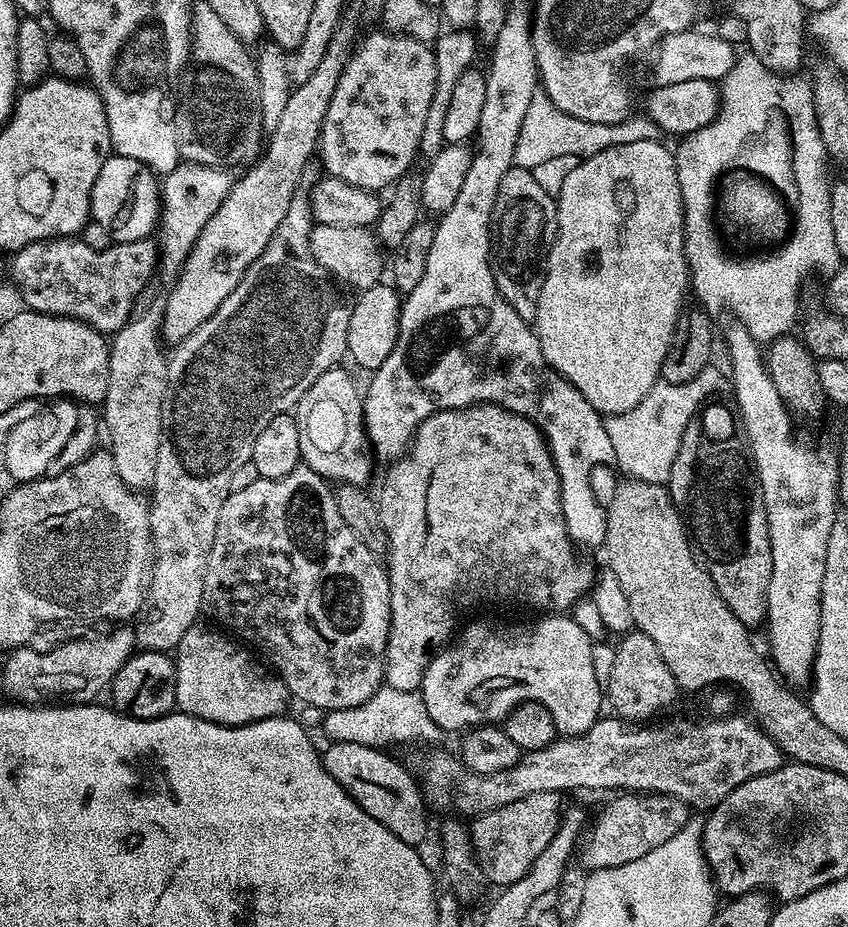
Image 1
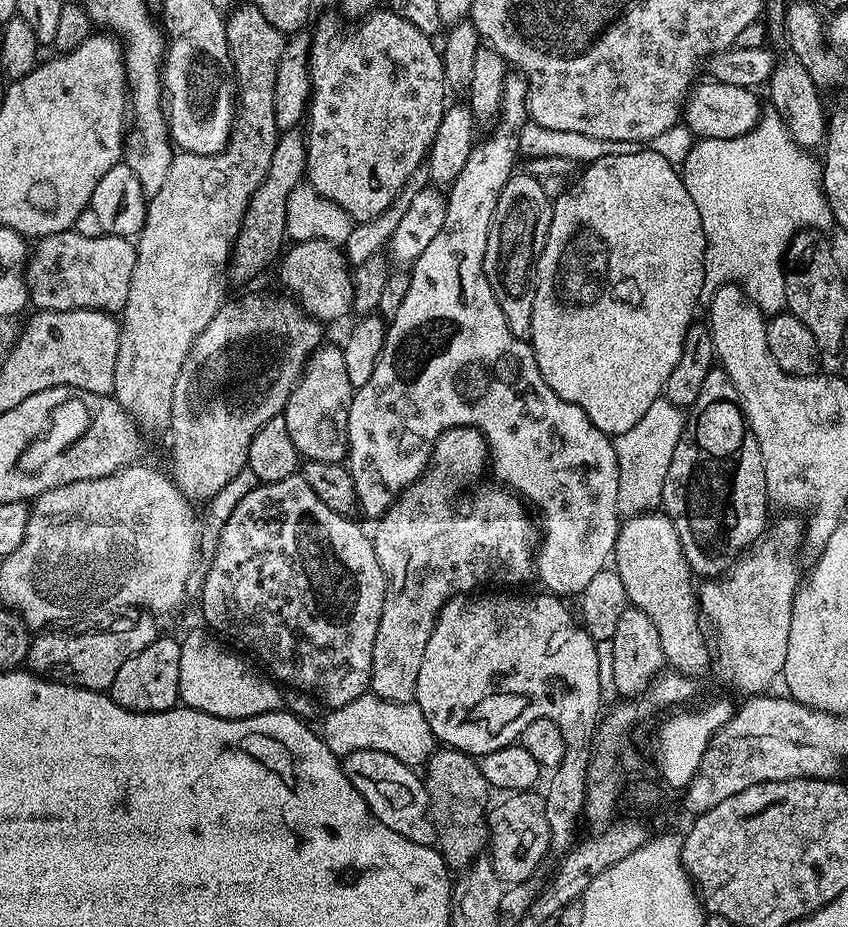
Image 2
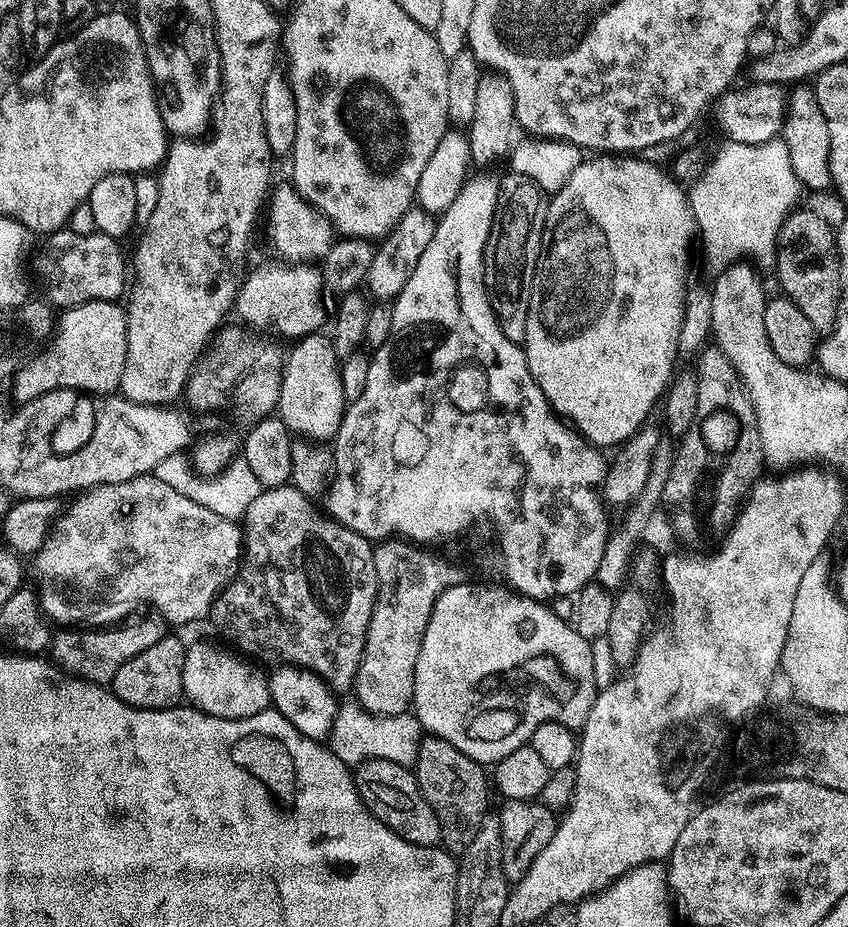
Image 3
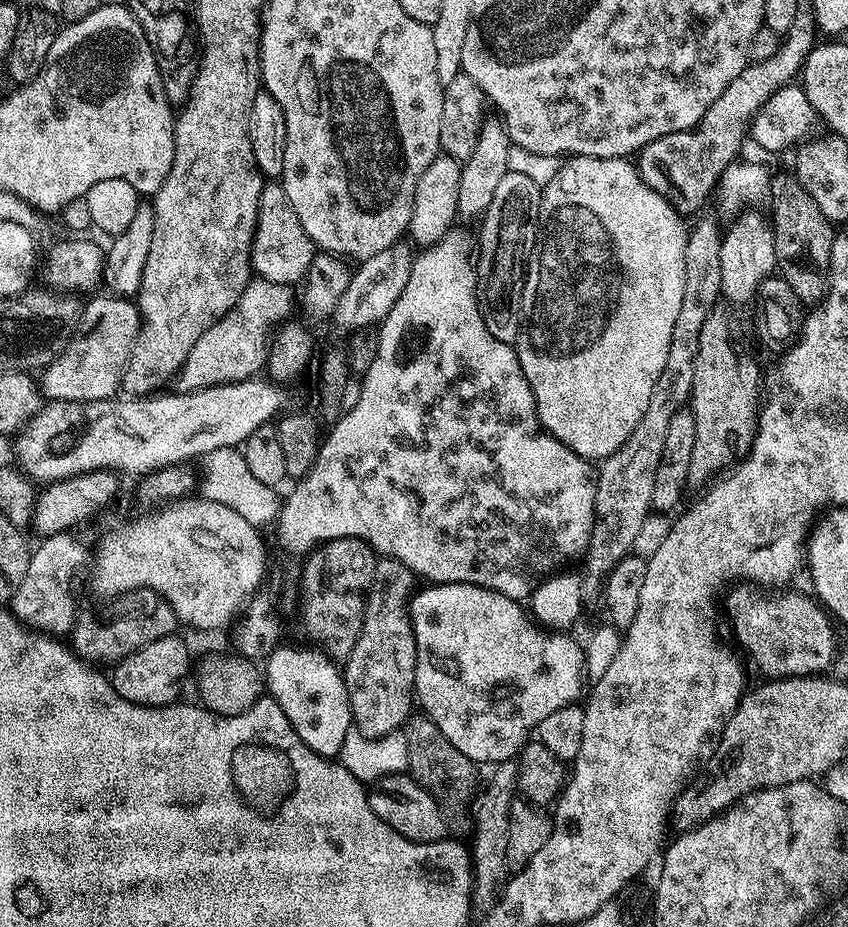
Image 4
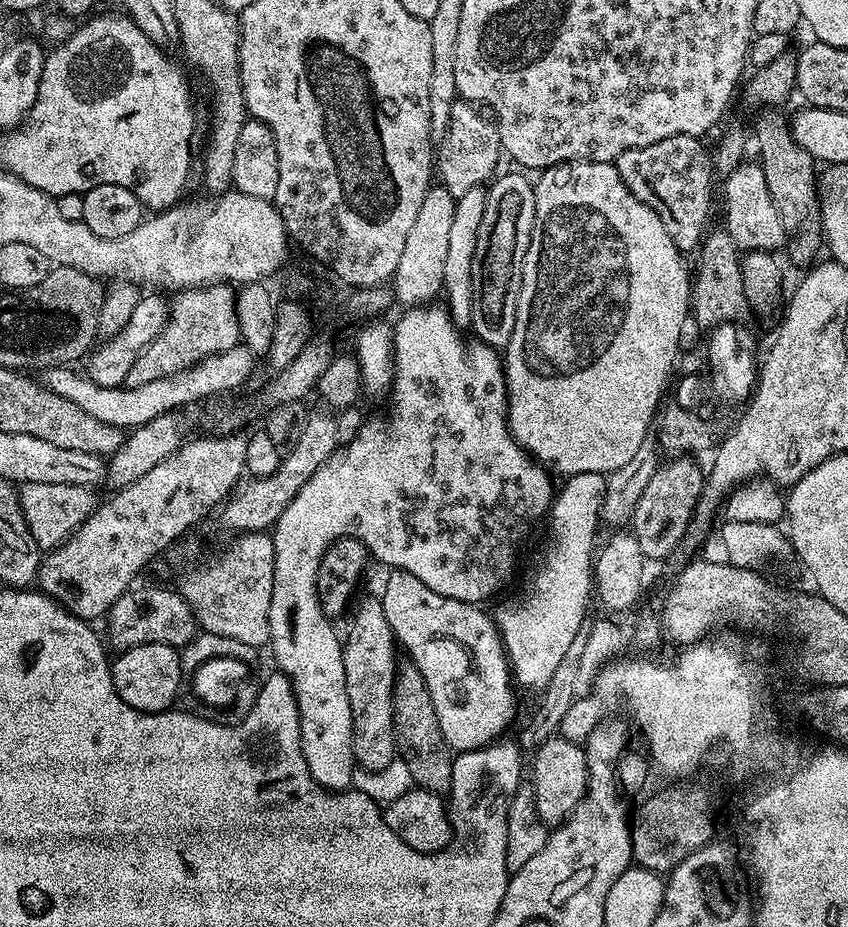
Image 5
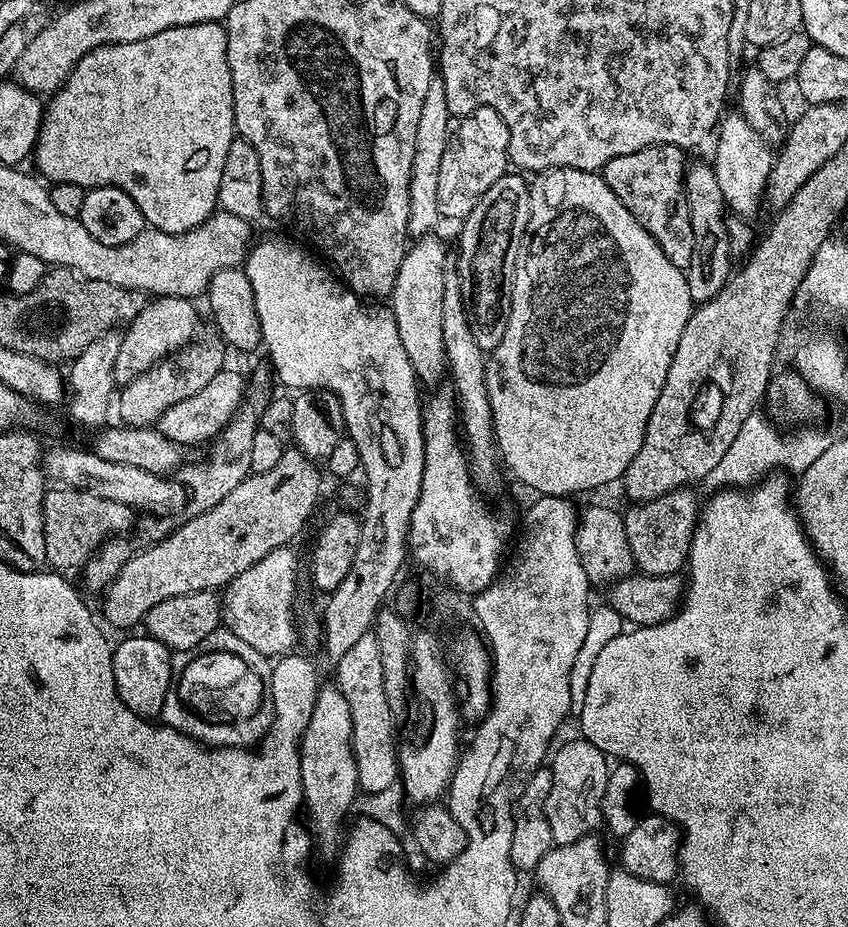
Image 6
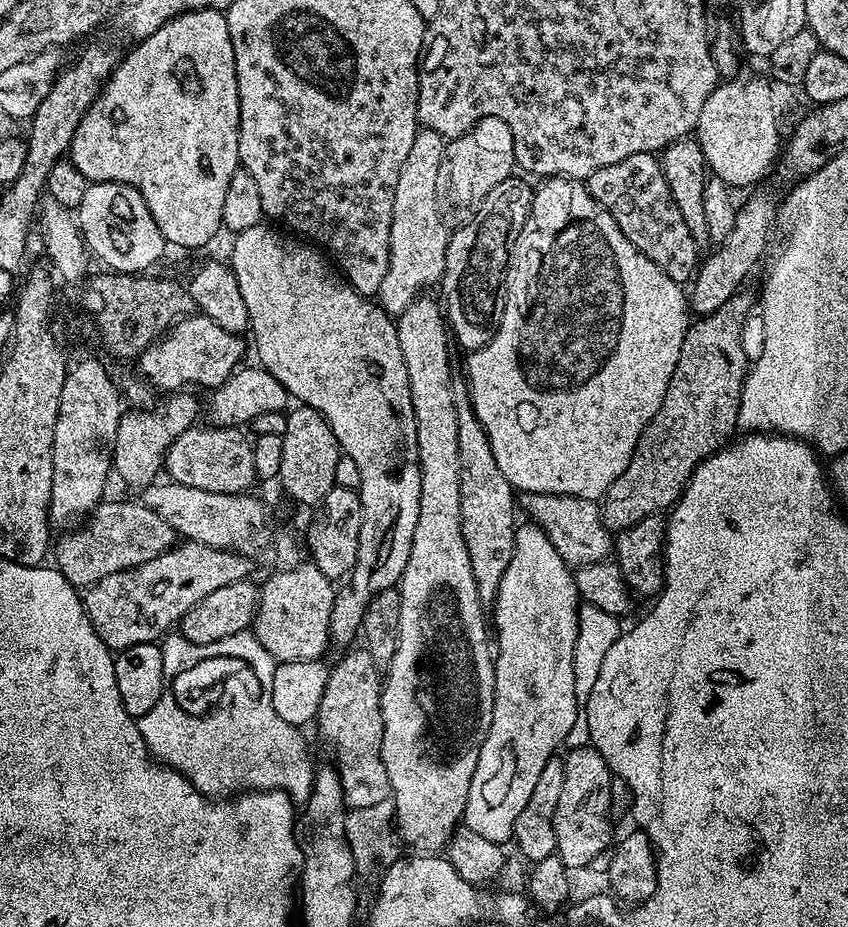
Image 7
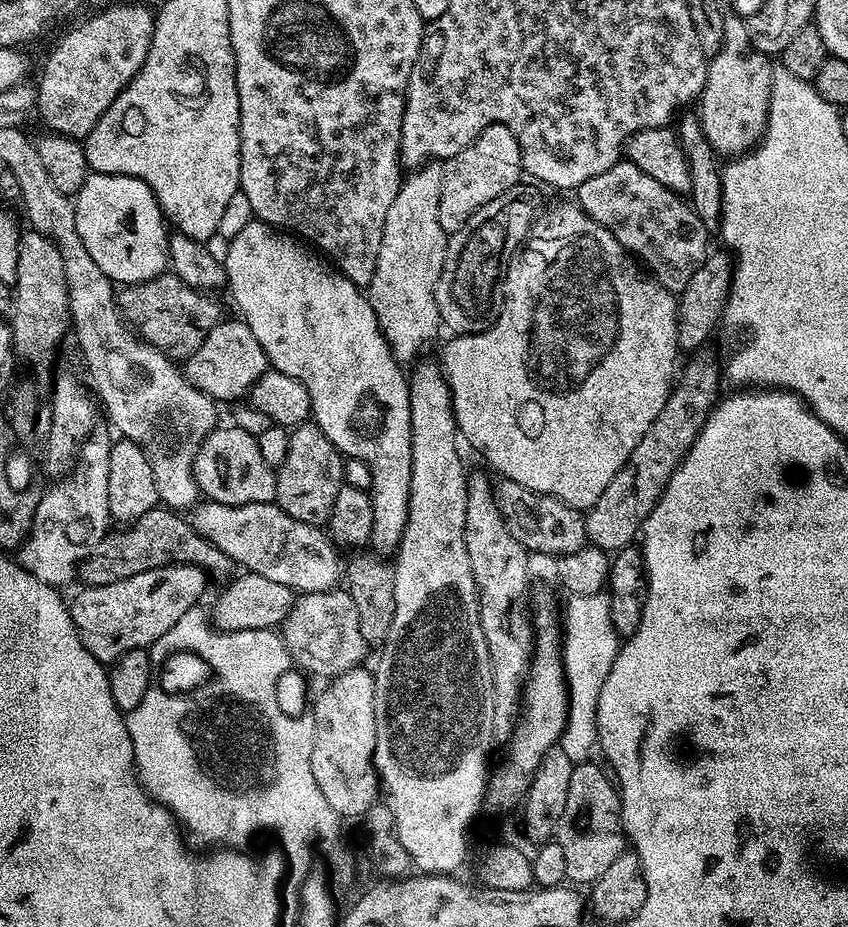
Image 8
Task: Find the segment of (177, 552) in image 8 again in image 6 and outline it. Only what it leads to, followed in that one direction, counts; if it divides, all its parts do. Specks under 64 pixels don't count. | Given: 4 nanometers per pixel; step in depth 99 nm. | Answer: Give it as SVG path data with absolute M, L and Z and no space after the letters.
M56 486L44 493L44 509L42 510L42 522L44 523L44 537L46 538L47 567L52 570L64 570L60 568L83 569L84 565L100 551L100 547L110 539L123 537L124 532L133 531L134 509L122 502L110 502L110 498L98 498L89 492L79 492L77 488L65 488Z

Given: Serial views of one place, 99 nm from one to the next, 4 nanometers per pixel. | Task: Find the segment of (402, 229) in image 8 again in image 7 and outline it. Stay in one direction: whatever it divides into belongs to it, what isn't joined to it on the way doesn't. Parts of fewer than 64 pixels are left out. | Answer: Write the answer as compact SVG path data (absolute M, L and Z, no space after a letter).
M421 127L410 145L410 154L406 154L406 162L402 162L402 170L398 170L390 222L390 262L378 293L380 307L393 318L399 318L414 301L421 299L423 288L430 287L435 280L437 283L444 275L450 229L438 214L436 191L445 143L445 137Z

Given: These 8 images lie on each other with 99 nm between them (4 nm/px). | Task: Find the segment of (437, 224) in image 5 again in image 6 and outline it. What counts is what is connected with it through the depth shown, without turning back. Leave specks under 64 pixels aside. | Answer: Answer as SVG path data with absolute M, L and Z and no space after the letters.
M436 234L419 237L404 253L390 297L390 307L394 322L398 322L398 335L402 337L406 358L410 358L417 381L424 386L438 383L446 372L442 346L442 274L449 258L450 252L444 249Z

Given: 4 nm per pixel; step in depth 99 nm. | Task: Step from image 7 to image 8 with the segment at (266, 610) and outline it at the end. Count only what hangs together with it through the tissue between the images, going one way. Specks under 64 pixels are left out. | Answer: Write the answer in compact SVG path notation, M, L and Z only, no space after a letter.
M346 590L297 595L293 599L290 614L284 619L282 639L297 669L308 674L313 672L316 676L324 676L323 678L331 678L351 668L361 667L365 663L364 655L370 652L370 646L362 638L362 630L358 630L358 610L354 610L352 596Z

